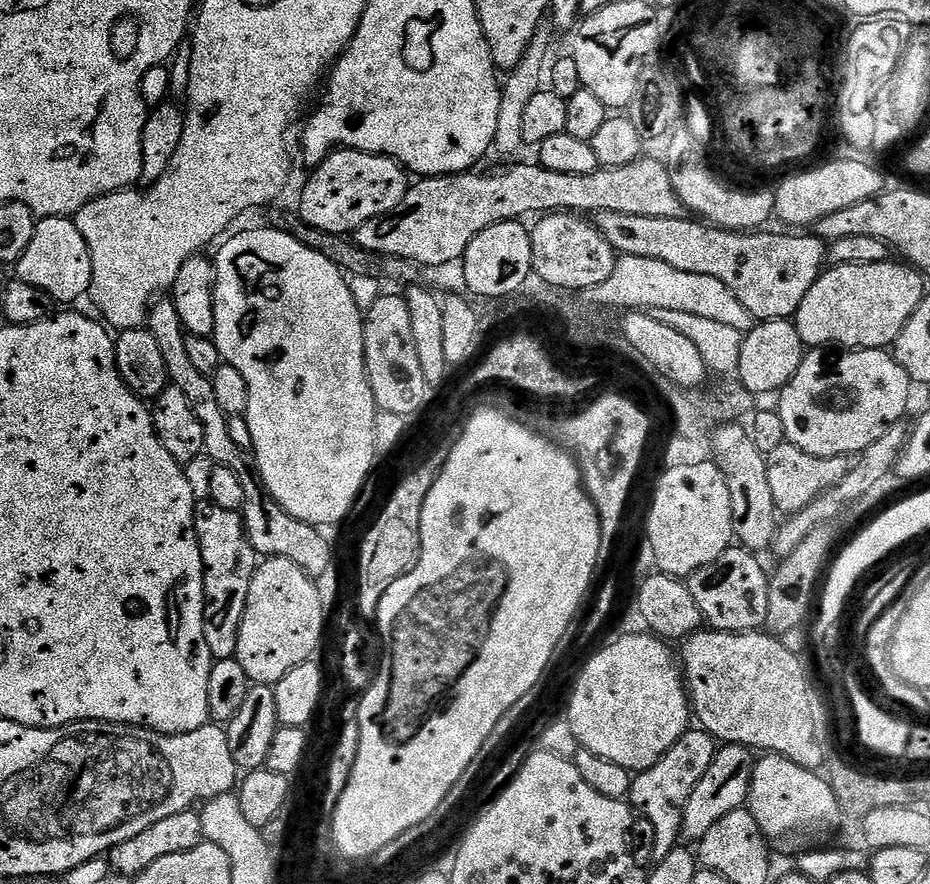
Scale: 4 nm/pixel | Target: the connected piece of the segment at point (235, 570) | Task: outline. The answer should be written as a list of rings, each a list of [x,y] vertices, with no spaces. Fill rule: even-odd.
[[[204,502],[196,510],[196,537],[204,563],[204,633],[216,660],[231,660],[238,646],[238,630],[250,594],[250,582],[258,567],[258,554],[248,540],[240,512]]]

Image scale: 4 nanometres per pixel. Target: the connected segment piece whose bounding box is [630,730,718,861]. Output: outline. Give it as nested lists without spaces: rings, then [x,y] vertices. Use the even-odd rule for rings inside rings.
[[[689,730],[674,742],[668,751],[654,766],[645,772],[637,772],[632,778],[632,791],[630,803],[637,813],[640,812],[652,823],[652,857],[653,861],[666,858],[670,850],[678,847],[684,827],[684,807],[694,794],[694,786],[710,770],[710,762],[714,762],[718,751],[718,741],[703,730]],[[696,731],[696,732],[695,732]]]

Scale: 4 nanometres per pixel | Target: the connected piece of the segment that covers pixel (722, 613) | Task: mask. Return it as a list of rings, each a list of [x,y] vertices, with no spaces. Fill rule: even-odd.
[[[743,546],[727,548],[710,566],[694,570],[686,583],[701,611],[703,623],[717,632],[755,632],[768,622],[770,610],[769,569],[760,565],[761,557]]]

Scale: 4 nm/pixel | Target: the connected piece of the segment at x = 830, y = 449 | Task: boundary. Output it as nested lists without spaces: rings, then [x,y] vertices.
[[[878,348],[848,350],[840,354],[844,356],[838,357],[837,360],[824,352],[827,351],[805,351],[802,366],[798,366],[798,374],[794,374],[794,378],[790,378],[788,385],[778,393],[778,411],[782,426],[786,426],[787,443],[798,446],[806,454],[814,454],[818,458],[851,457],[853,454],[864,452],[870,442],[878,442],[878,438],[886,434],[891,424],[901,423],[905,419],[908,395],[914,391],[914,385],[891,351]]]

